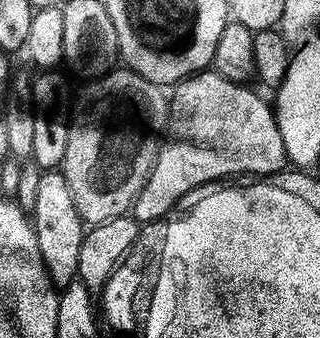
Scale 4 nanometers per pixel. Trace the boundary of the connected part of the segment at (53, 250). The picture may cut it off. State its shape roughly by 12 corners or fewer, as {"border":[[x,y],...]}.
{"border":[[60,170],[42,171],[31,210],[58,289],[77,280],[87,231]]}

